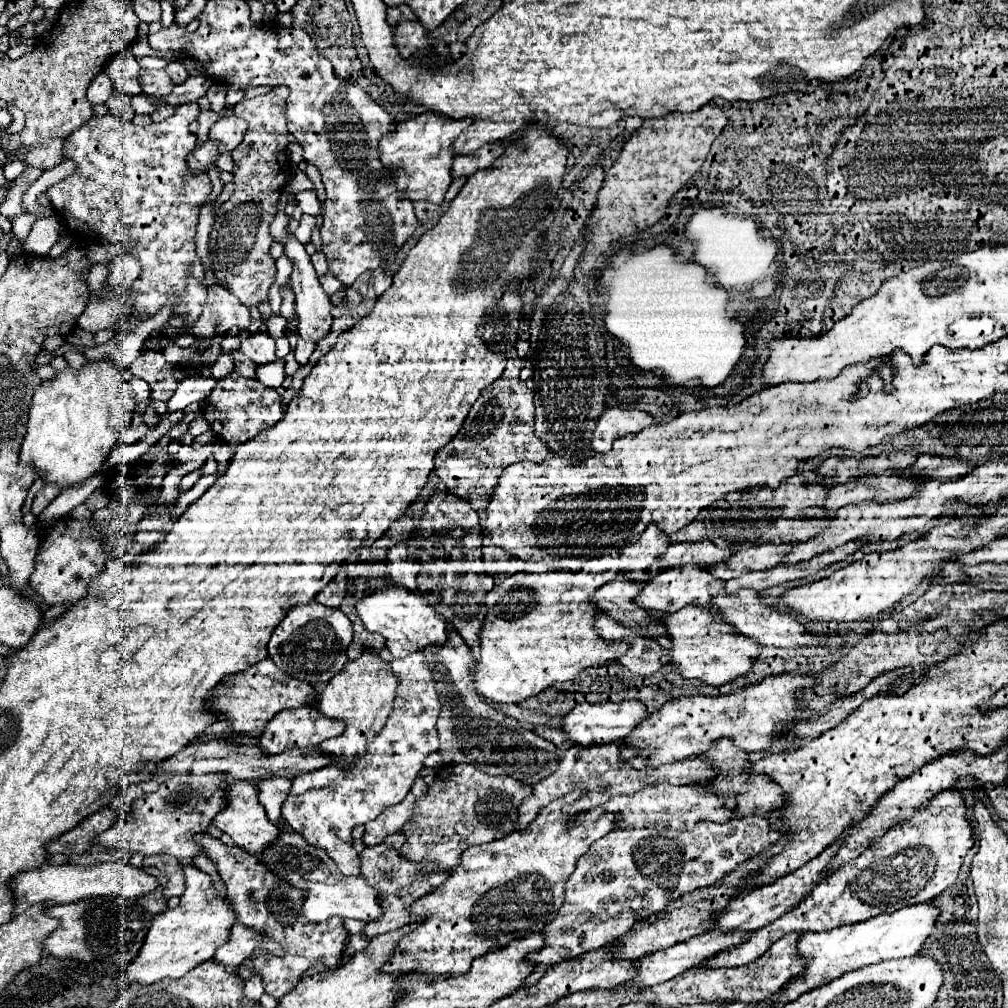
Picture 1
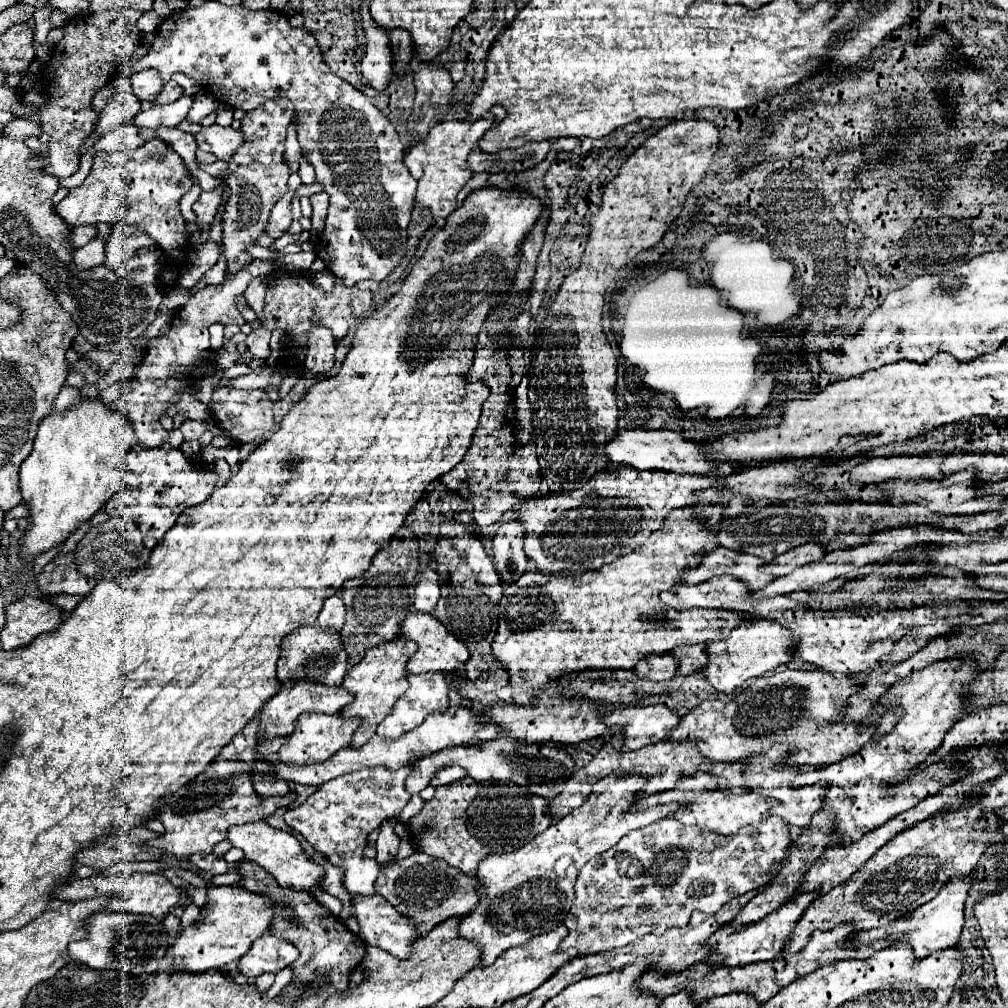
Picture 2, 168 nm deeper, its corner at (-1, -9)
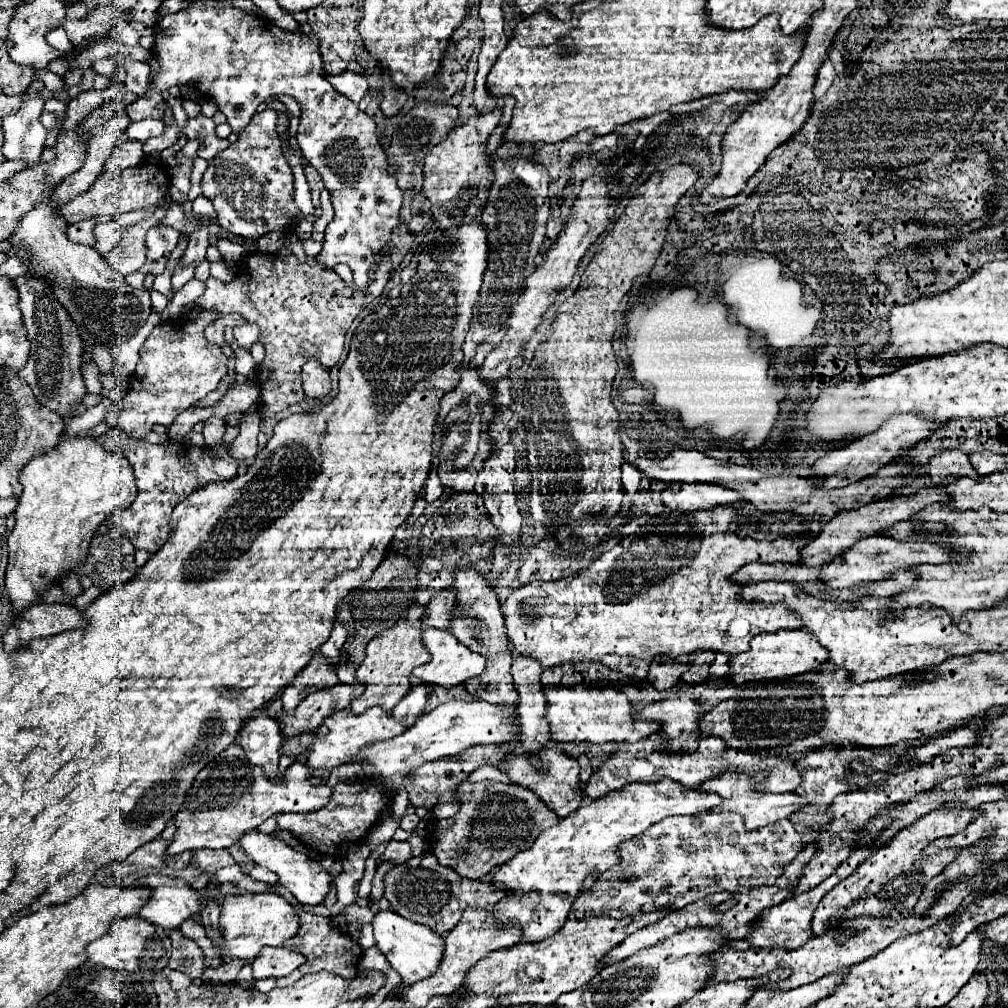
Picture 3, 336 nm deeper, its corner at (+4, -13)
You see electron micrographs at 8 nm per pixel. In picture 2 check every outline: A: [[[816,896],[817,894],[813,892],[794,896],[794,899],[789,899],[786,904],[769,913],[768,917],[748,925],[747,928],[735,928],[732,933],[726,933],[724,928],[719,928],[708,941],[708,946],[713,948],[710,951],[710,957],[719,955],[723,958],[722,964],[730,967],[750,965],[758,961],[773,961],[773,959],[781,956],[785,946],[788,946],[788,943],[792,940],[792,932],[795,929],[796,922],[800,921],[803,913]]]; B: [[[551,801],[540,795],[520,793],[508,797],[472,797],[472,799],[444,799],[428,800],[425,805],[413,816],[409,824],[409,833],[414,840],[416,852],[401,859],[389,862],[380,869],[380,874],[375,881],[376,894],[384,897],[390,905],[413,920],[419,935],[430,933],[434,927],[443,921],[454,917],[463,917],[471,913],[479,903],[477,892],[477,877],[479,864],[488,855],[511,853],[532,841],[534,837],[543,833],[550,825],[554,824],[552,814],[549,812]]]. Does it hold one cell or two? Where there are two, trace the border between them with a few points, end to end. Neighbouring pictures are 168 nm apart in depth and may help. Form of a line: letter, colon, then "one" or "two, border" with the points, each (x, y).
A: one
B: two, border (416, 850), (437, 858), (443, 858), (461, 872), (474, 875)

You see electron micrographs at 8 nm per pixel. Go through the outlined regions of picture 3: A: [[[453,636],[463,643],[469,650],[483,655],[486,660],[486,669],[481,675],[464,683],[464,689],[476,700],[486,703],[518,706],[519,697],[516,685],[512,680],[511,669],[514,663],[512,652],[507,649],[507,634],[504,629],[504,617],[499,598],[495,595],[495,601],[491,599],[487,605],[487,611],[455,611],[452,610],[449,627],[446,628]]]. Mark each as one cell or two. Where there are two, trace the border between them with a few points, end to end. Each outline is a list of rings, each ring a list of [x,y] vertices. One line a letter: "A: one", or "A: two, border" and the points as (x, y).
A: one

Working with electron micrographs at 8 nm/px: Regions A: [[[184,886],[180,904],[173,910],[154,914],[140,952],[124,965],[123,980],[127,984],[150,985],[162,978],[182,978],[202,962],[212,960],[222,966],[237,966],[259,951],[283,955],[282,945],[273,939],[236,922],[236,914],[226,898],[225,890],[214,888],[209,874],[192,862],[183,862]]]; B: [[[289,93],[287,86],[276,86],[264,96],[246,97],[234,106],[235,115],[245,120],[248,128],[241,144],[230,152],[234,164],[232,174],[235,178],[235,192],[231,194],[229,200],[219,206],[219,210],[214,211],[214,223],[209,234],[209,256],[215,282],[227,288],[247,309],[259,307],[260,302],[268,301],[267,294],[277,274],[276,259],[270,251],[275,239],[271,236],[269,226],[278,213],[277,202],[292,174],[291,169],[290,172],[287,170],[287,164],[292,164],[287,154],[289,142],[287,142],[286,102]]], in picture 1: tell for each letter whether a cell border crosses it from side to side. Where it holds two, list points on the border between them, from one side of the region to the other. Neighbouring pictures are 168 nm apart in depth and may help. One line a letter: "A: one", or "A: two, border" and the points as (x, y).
A: two, border (236, 922), (229, 929), (226, 939), (214, 951), (212, 959)
B: one

